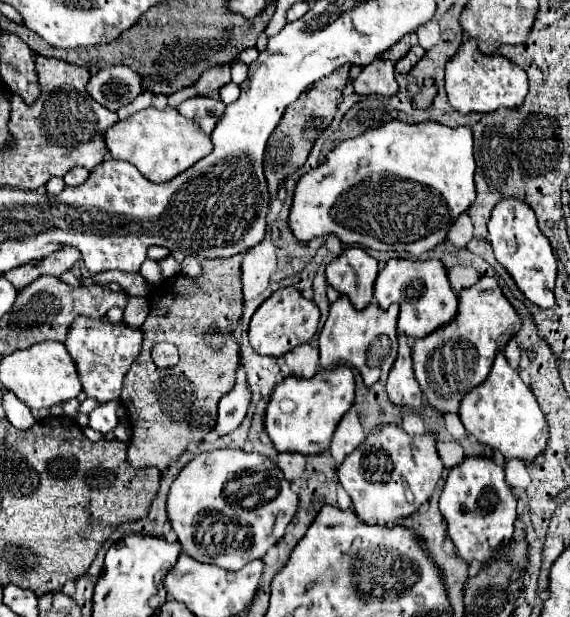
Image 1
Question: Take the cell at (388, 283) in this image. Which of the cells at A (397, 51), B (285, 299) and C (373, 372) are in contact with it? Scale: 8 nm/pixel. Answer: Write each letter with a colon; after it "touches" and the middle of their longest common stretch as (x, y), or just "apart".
A: apart
B: apart
C: touches (387, 310)

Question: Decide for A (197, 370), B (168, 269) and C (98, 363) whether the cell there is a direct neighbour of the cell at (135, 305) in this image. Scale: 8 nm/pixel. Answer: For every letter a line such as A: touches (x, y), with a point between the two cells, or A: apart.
A: touches (148, 311)
B: apart
C: touches (132, 326)

